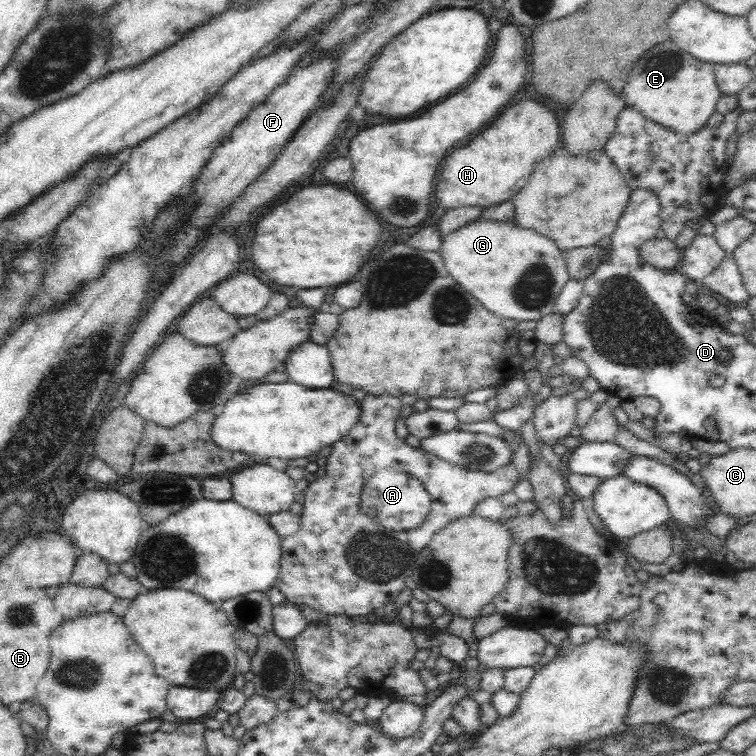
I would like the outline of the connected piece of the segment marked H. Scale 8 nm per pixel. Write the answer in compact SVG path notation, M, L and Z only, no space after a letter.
M530 99L504 107L498 118L466 148L452 150L436 182L434 194L440 202L438 206L446 211L464 206L490 207L512 200L518 190L529 186L535 176L535 166L560 144L559 121L548 108L548 101L544 103Z

